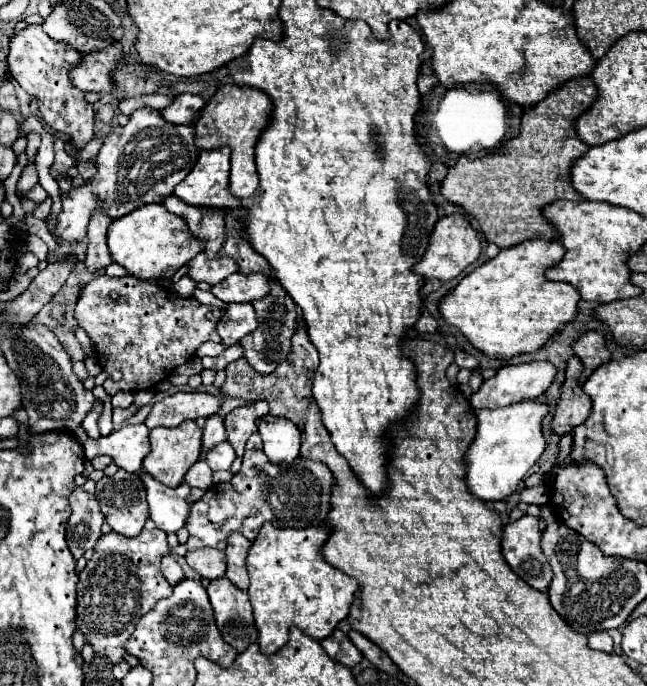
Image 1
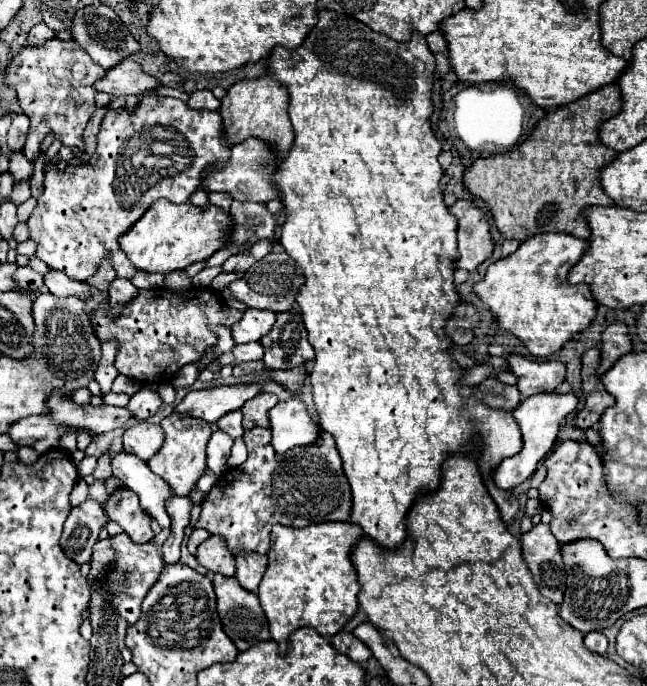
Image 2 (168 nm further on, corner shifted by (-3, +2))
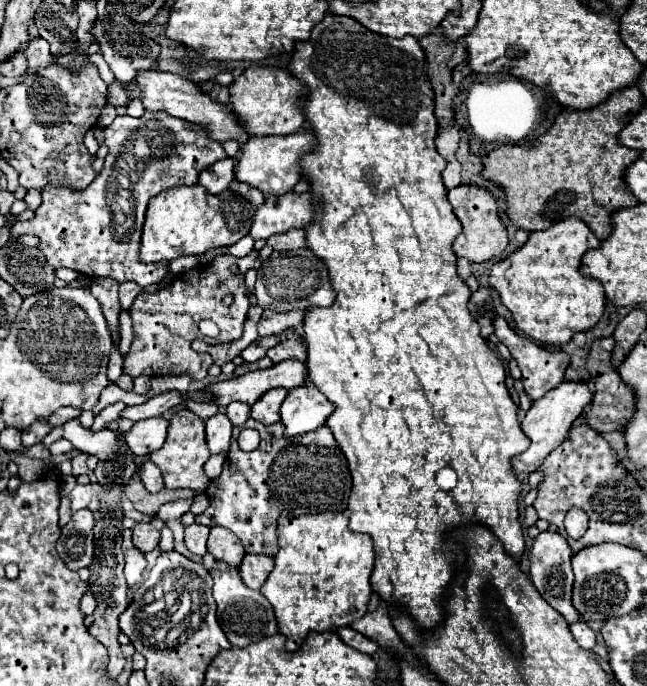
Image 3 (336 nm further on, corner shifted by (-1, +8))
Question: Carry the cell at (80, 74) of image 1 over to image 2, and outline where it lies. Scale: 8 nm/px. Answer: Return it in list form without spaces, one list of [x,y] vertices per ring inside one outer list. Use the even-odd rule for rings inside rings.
[[[122,60],[116,68],[108,70],[102,80],[96,82],[98,92],[106,92],[114,98],[126,98],[126,96],[136,96],[138,102],[144,98],[146,92],[152,92],[160,86],[160,82],[142,72],[142,68],[132,60]]]

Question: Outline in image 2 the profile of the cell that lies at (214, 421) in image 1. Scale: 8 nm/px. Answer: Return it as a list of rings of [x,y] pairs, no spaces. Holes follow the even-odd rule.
[[[228,412],[228,416],[222,416],[218,420],[218,428],[224,430],[230,438],[240,438],[244,434],[244,428],[242,428],[242,412]]]

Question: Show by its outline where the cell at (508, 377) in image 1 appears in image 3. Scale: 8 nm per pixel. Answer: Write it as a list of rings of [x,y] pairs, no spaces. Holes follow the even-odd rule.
[[[496,318],[494,320],[494,334],[498,336],[498,340],[510,350],[512,358],[520,364],[520,370],[522,370],[522,382],[524,382],[524,390],[526,394],[532,398],[532,400],[538,400],[542,398],[548,390],[552,390],[554,386],[558,386],[564,378],[564,372],[570,364],[570,356],[566,352],[548,352],[544,350],[542,346],[534,344],[532,340],[524,338],[524,336],[518,336],[504,318]]]

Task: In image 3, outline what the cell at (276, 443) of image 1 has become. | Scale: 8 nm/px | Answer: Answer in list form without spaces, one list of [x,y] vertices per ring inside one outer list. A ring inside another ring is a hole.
[[[312,384],[288,390],[286,402],[282,402],[280,422],[284,424],[286,436],[300,436],[312,432],[324,424],[334,404],[326,400]]]

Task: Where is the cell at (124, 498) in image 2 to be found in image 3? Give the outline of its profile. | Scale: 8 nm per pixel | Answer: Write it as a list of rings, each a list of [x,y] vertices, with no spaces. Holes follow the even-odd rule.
[[[136,522],[136,526],[132,528],[132,540],[136,548],[140,548],[142,552],[150,552],[158,546],[160,532],[150,522]]]

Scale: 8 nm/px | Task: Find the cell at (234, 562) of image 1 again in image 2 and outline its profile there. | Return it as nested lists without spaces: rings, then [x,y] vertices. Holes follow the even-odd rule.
[[[238,552],[236,554],[236,578],[240,586],[250,592],[258,592],[258,584],[266,572],[266,566],[268,566],[268,556]]]

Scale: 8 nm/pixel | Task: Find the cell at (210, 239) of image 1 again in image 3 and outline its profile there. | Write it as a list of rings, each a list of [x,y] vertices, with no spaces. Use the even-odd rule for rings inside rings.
[[[226,158],[208,166],[200,174],[198,184],[202,184],[210,194],[220,194],[232,184],[232,180],[234,180],[234,160]]]

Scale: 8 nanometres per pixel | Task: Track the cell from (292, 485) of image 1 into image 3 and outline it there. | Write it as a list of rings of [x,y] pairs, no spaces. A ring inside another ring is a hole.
[[[246,420],[242,428],[256,428],[260,432],[260,446],[252,452],[244,452],[238,446],[240,430],[234,428],[232,446],[224,462],[224,470],[218,478],[210,480],[206,496],[210,506],[204,514],[196,516],[198,524],[224,526],[232,530],[246,552],[274,556],[278,552],[276,526],[282,514],[302,516],[318,512],[344,512],[352,488],[348,462],[338,448],[332,432],[322,426],[314,432],[306,432],[298,438],[274,440],[274,424],[266,426],[256,420]]]

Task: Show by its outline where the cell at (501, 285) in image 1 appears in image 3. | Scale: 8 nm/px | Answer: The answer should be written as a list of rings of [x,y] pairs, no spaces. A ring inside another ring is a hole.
[[[566,218],[542,232],[532,232],[522,248],[492,266],[488,284],[500,294],[520,332],[536,342],[560,346],[570,342],[576,332],[590,330],[602,318],[602,284],[580,274],[584,252],[596,246],[600,246],[600,240],[580,218]]]

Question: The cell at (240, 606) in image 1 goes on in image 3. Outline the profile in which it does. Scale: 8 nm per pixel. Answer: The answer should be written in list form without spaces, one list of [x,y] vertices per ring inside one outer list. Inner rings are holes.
[[[216,562],[214,570],[210,574],[214,578],[212,592],[214,592],[214,600],[218,604],[218,624],[224,630],[224,634],[232,646],[244,648],[252,642],[260,642],[262,638],[268,638],[278,632],[274,610],[272,610],[270,602],[258,590],[246,588],[236,568],[230,568],[226,562]]]

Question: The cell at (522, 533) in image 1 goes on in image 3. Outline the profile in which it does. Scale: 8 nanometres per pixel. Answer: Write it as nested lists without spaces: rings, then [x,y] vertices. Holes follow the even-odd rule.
[[[544,530],[532,542],[532,548],[530,548],[530,578],[532,578],[532,584],[542,594],[542,598],[546,598],[546,602],[554,610],[558,610],[572,624],[572,622],[578,622],[580,616],[572,606],[574,574],[572,574],[572,568],[570,568],[570,558],[572,558],[572,550],[570,550],[568,542],[558,532]]]

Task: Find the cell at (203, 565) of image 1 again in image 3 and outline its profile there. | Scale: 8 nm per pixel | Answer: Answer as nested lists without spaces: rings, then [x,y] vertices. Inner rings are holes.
[[[212,528],[210,538],[208,538],[208,552],[218,560],[226,562],[230,566],[238,566],[240,560],[244,558],[246,550],[242,548],[242,542],[238,540],[236,534],[232,534],[226,528]]]

